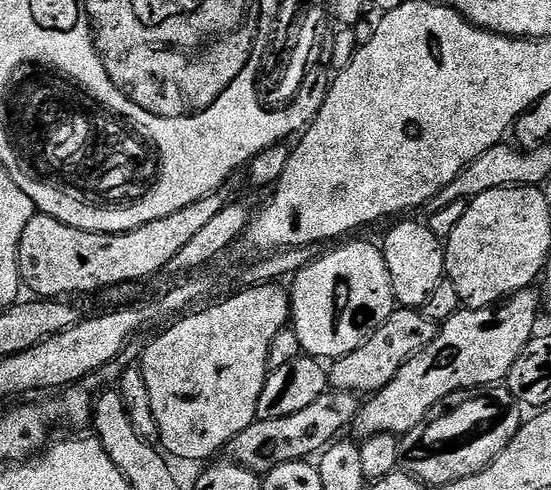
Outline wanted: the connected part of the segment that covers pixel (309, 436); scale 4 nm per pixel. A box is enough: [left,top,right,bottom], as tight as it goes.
[228,390,360,474]

